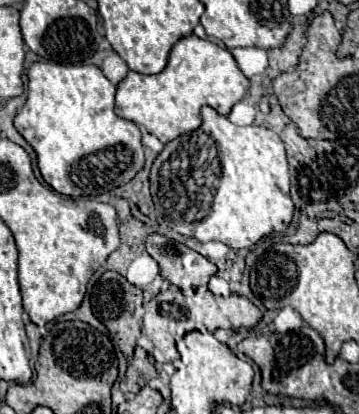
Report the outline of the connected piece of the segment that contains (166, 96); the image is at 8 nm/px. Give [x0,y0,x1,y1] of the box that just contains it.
[116,35,248,143]

